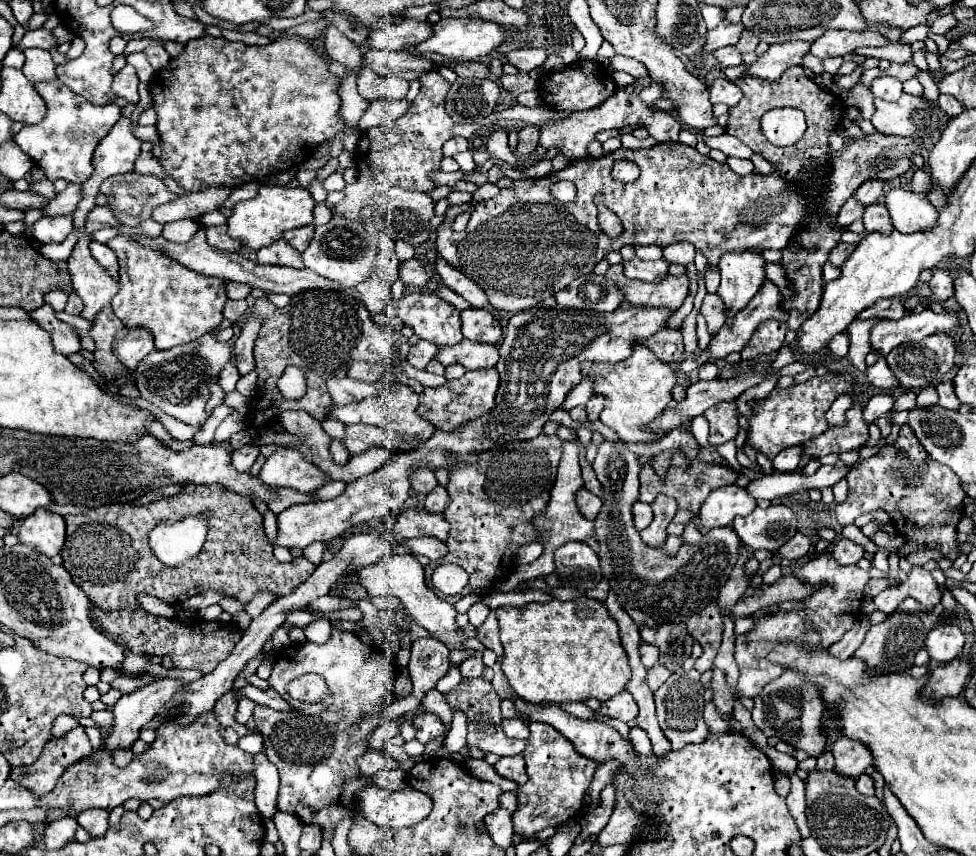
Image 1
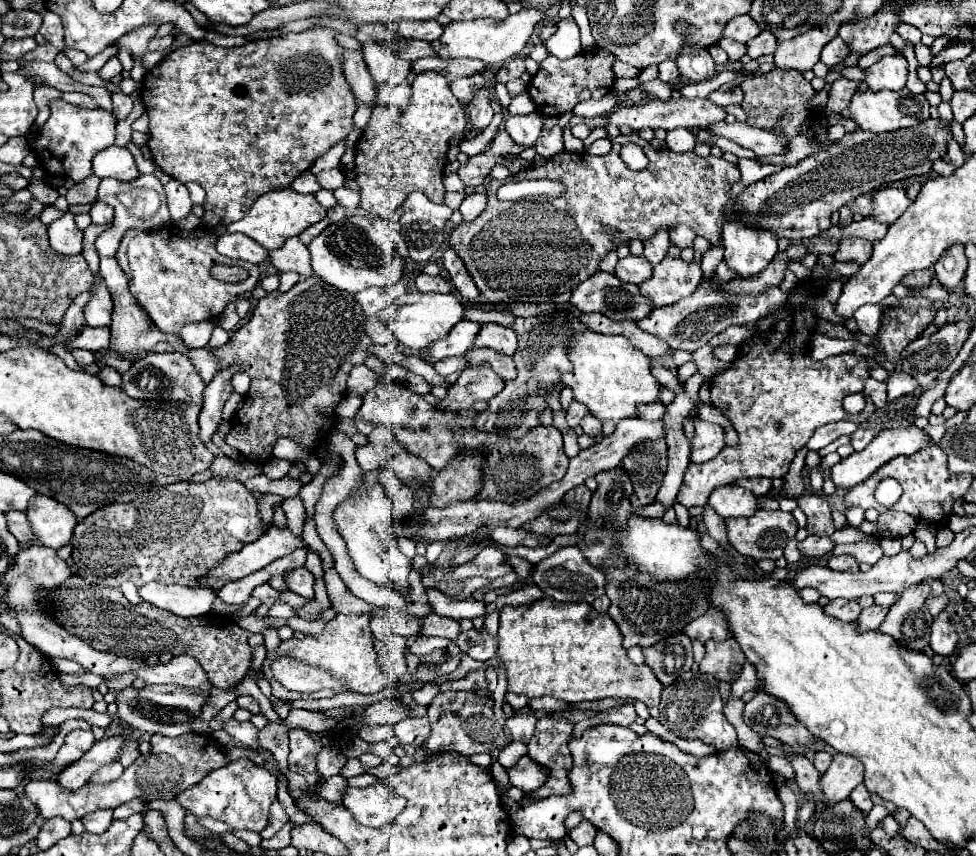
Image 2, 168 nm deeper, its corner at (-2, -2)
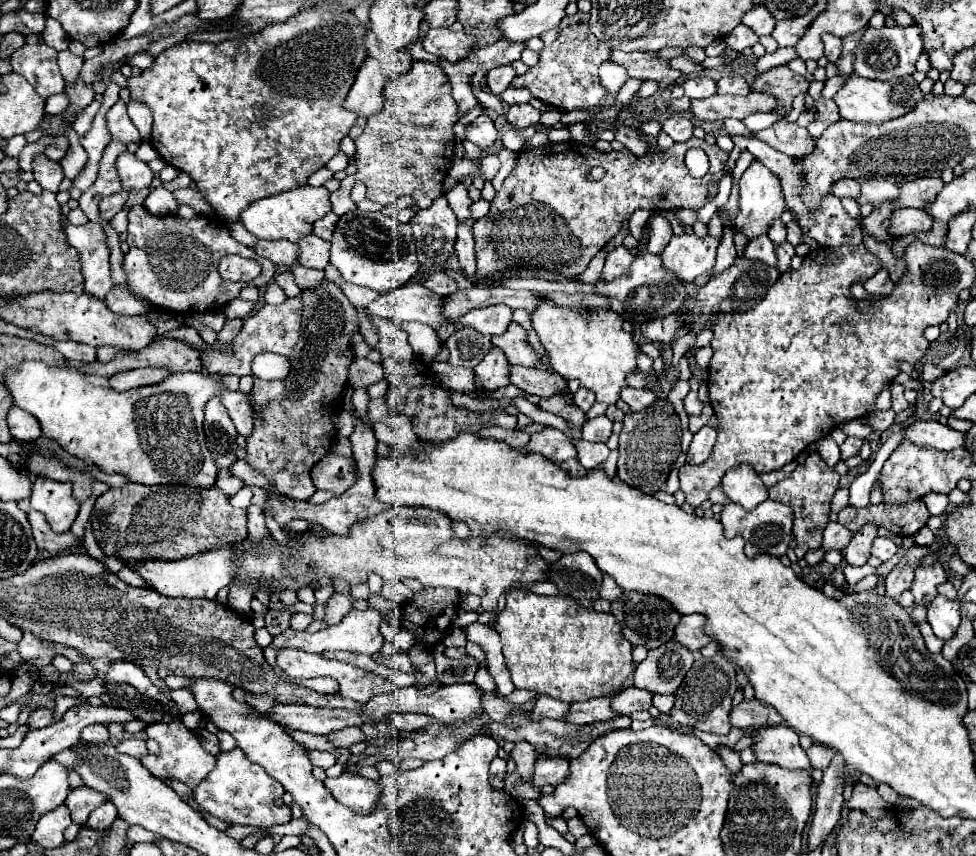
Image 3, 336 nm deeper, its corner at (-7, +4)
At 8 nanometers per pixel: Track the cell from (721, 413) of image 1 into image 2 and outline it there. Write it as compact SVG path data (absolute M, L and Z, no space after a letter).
M695 418L695 438L691 442L691 460L707 462L725 446L725 430L719 424Z

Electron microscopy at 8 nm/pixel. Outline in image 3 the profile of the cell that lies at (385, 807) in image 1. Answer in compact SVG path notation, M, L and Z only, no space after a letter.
M342 772L338 778L326 778L324 786L344 806L356 814L370 814L380 798L380 784L352 772Z

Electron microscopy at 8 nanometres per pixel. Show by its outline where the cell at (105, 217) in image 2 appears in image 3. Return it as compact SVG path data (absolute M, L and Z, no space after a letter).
M126 190L102 198L102 200L100 200L100 216L102 216L106 222L110 222L110 220L124 208L126 200L128 200L128 192L126 192Z

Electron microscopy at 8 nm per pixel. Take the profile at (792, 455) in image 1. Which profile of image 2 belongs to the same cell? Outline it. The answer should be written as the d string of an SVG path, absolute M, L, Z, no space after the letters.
M831 422L831 424L825 424L821 428L815 430L815 434L809 438L807 442L807 450L819 450L827 444L831 444L835 438L839 438L841 434L853 434L859 426L853 424L853 422Z

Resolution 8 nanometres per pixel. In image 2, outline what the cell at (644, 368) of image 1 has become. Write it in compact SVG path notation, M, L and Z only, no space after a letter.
M591 330L575 334L573 340L569 342L569 360L573 364L573 372L563 374L563 384L569 386L573 390L575 400L585 404L589 412L595 414L601 422L609 420L617 424L623 418L637 418L639 404L653 404L659 400L659 392L663 386L651 374L651 360L641 350L637 350L625 336L607 336L607 334L597 334Z

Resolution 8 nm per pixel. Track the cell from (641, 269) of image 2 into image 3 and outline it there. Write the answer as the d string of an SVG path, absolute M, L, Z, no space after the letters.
M618 246L616 250L608 252L606 262L604 262L604 270L602 270L602 276L600 276L600 278L602 278L604 282L610 282L610 280L618 278L622 272L628 270L628 266L632 264L634 258L636 258L634 252L630 252L630 250L624 248L624 246Z

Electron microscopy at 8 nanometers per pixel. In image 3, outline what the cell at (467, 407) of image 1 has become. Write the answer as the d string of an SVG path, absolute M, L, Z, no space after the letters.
M490 348L486 358L474 368L476 386L482 390L498 390L502 386L508 386L508 360L498 348Z

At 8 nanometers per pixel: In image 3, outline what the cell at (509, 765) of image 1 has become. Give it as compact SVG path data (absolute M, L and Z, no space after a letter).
M538 756L534 770L536 770L534 780L532 780L534 786L538 786L538 788L542 788L546 784L558 786L560 782L564 782L564 778L568 778L568 760Z

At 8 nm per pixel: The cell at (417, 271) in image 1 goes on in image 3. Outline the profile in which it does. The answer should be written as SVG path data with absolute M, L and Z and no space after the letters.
M434 272L434 274L424 282L424 286L426 286L428 290L432 290L434 294L444 296L444 298L450 296L450 294L454 294L454 292L458 290L456 280L450 278L450 276L444 274L444 272Z

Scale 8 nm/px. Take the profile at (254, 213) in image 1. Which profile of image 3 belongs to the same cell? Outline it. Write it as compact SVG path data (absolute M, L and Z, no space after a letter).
M300 186L296 190L284 192L284 194L276 194L264 200L256 200L254 204L250 204L240 220L244 224L244 228L252 234L256 234L262 240L280 240L286 238L290 242L298 242L302 236L308 236L312 232L312 224L326 216L332 210L332 204L328 200L328 190L324 186L314 188L314 186Z

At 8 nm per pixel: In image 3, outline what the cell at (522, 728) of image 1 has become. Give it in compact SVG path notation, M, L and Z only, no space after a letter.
M540 694L530 716L532 716L534 720L542 720L542 718L562 720L562 718L568 714L568 708L570 708L568 702L560 702L560 700L556 700L556 698L552 698L552 696Z

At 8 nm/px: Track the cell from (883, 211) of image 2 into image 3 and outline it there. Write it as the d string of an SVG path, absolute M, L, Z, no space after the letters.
M870 178L860 184L860 196L856 198L858 204L872 204L880 206L886 202L894 202L898 198L898 186L892 182L886 182L882 178Z

